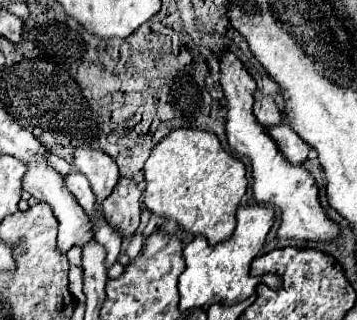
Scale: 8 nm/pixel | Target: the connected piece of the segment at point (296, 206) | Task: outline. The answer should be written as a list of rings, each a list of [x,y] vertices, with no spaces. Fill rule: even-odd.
[[[224,52],[220,60],[220,86],[224,90],[224,96],[228,100],[228,124],[226,124],[226,136],[230,148],[238,156],[246,156],[252,164],[252,190],[254,200],[258,204],[272,204],[282,210],[282,224],[278,228],[280,238],[296,238],[296,240],[314,240],[314,242],[332,242],[338,238],[338,224],[328,220],[324,208],[318,202],[318,188],[314,178],[308,174],[304,166],[290,164],[270,134],[258,124],[256,116],[252,114],[254,104],[254,90],[256,82],[246,72],[242,62],[230,54]]]

